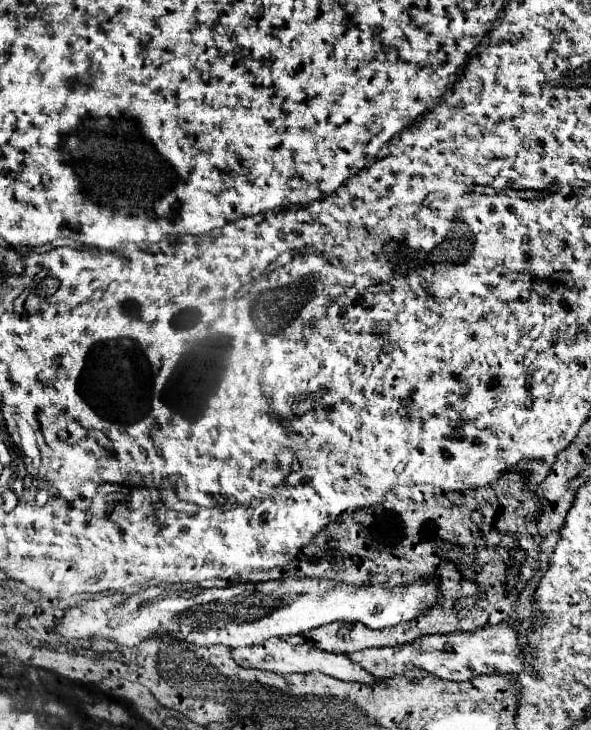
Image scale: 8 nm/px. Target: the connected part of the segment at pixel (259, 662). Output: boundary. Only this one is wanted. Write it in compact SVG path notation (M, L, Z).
M275 637L275 639L265 639L263 643L255 643L251 647L239 647L231 651L231 657L247 669L263 669L263 671L271 671L271 673L279 673L279 675L289 675L289 673L311 673L311 671L321 671L325 675L331 675L335 679L341 681L359 681L359 683L377 683L373 675L369 675L367 671L363 671L363 667L351 663L347 659L347 655L343 653L329 653L329 651L321 651L319 647L311 647L307 643L303 645L289 645L287 641Z

